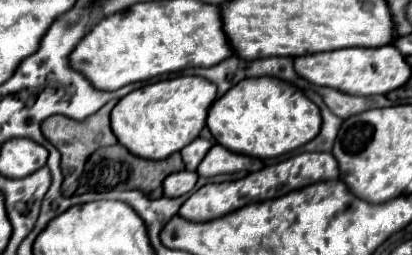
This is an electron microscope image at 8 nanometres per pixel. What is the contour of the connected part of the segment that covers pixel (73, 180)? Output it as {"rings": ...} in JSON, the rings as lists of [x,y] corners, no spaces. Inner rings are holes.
{"rings":[[[109,102],[105,104],[101,110],[97,110],[95,114],[91,114],[89,118],[77,122],[77,120],[71,120],[67,116],[51,116],[47,118],[43,124],[41,124],[41,132],[43,136],[53,142],[53,146],[61,152],[61,170],[63,170],[63,194],[65,196],[73,196],[75,190],[77,190],[77,184],[79,184],[79,178],[81,178],[81,172],[83,172],[83,166],[87,162],[87,158],[103,148],[103,146],[113,146],[117,144],[117,138],[115,134],[111,132],[109,128],[109,112],[111,108],[115,106],[115,102]]]}

